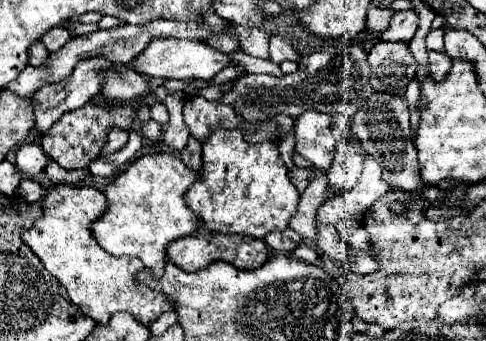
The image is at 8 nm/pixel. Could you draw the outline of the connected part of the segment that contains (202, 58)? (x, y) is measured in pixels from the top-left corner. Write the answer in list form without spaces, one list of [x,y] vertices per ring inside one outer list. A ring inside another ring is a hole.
[[[152,38],[148,48],[132,60],[132,68],[144,76],[158,76],[170,80],[202,78],[212,80],[222,68],[230,66],[228,54],[222,54],[200,40],[176,40],[176,38]]]

